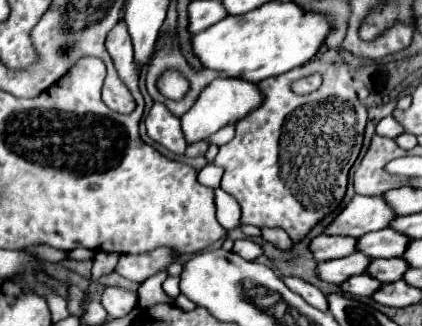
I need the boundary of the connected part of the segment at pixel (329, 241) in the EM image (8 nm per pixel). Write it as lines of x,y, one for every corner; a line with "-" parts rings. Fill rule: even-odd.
318,235
310,243
310,251
316,261
330,261
352,255
356,251
358,239
352,237
334,237
334,235

